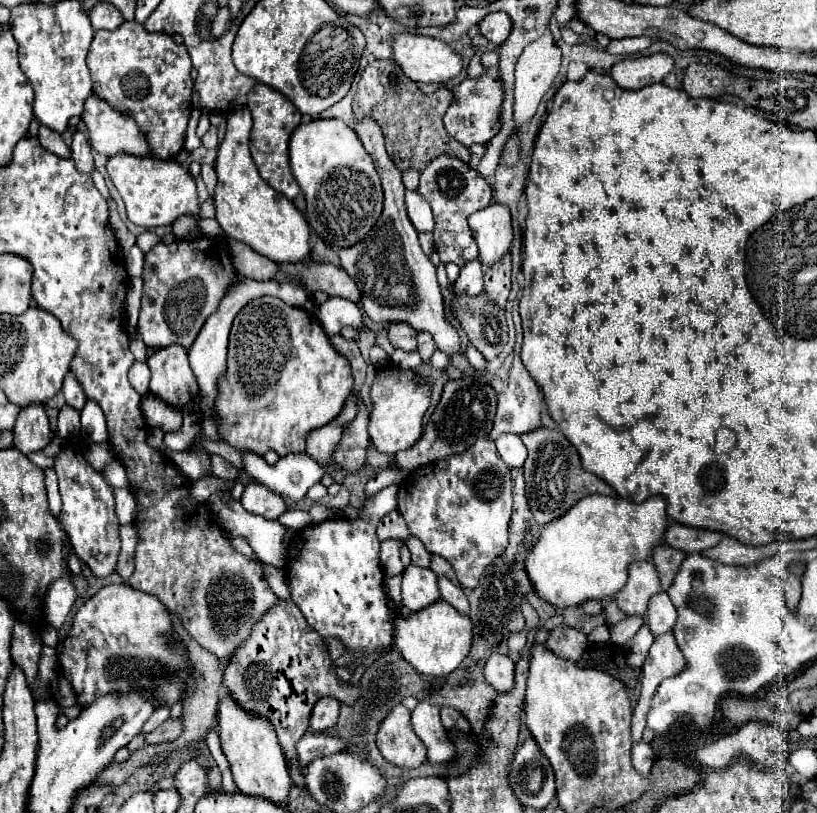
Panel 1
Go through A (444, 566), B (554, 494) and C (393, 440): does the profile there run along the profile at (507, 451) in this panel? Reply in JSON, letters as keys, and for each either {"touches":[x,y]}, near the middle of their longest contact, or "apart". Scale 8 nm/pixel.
{"A":"apart","B":{"touches":[526,449]},"C":"apart"}

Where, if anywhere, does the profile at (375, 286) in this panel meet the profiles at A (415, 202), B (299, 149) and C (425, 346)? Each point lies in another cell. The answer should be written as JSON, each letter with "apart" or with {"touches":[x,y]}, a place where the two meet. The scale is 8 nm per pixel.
{"A":{"touches":[407,213]},"B":{"touches":[380,182]},"C":{"touches":[432,338]}}

